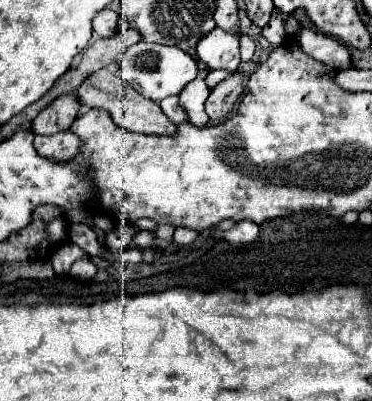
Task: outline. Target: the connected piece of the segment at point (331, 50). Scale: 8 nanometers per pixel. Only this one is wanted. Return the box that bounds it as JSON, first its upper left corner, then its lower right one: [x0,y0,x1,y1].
[295,28,351,70]

